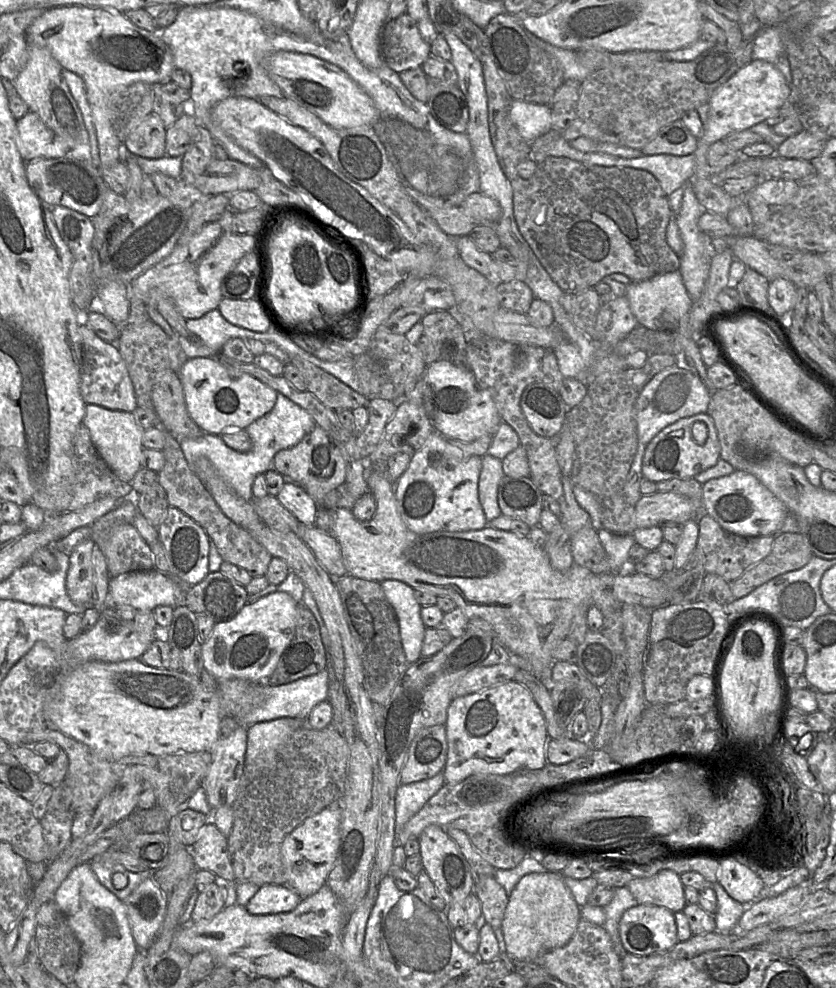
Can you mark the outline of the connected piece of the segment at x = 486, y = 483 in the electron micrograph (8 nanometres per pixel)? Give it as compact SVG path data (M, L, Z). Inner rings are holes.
M488 454L482 456L478 497L488 522L502 515L497 495L498 485L504 476L502 460Z

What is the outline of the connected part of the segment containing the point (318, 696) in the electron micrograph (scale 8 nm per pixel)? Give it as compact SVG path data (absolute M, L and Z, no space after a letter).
M321 672L303 677L294 682L269 688L269 696L259 706L239 717L240 725L250 726L255 723L275 720L283 717L306 720L311 710L328 697L328 672Z

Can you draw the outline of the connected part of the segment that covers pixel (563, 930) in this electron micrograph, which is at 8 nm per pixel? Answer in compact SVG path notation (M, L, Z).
M545 871L527 874L509 894L502 921L506 952L517 960L535 962L543 953L566 945L580 919L580 906L562 881L561 873Z

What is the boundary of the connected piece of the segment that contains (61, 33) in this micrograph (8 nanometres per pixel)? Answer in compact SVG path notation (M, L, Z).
M80 5L58 6L45 10L26 28L29 47L46 48L63 69L79 75L84 83L87 99L96 127L100 166L120 159L128 170L127 201L135 201L143 180L143 172L136 158L125 149L111 125L108 101L112 94L137 82L150 86L166 84L176 68L173 54L157 31L147 31L134 25L122 12L106 8Z

